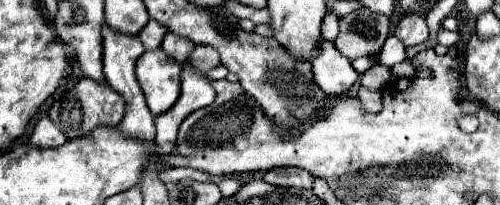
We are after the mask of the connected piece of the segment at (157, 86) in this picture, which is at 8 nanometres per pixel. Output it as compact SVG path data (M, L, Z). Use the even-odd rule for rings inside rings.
M162 48L144 52L136 62L136 78L144 90L150 112L164 114L180 98L180 64Z

